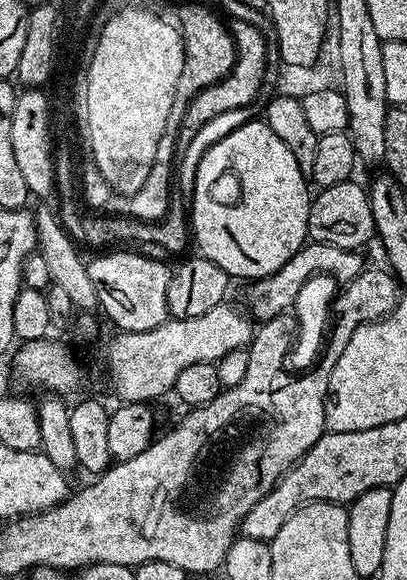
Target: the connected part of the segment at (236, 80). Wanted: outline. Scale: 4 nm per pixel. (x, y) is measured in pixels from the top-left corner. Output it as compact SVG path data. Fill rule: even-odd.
M236 21L231 26L232 38L236 41L236 62L231 71L216 85L203 89L186 107L186 115L181 125L184 127L184 146L189 147L194 135L201 131L202 127L218 115L225 115L230 111L238 111L239 108L251 106L257 100L259 88L262 87L263 73L267 67L267 43L263 33L256 26L248 22Z

